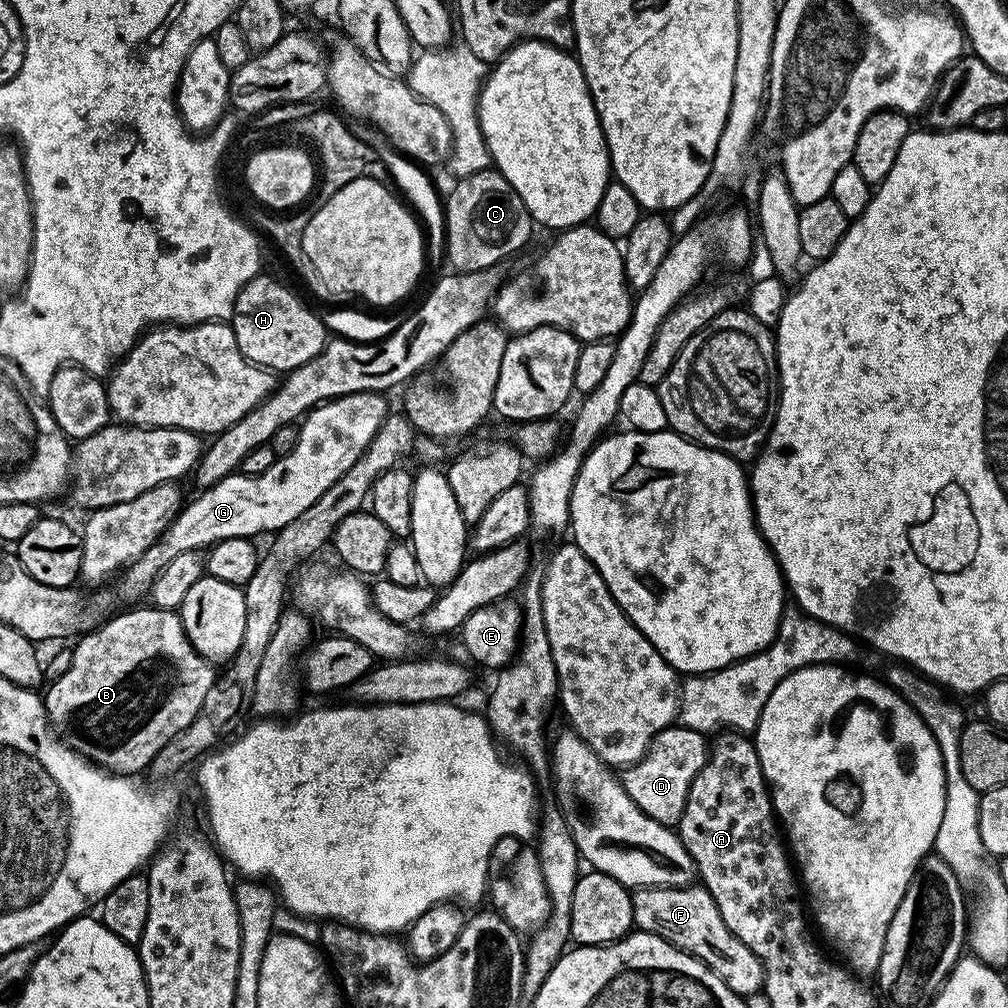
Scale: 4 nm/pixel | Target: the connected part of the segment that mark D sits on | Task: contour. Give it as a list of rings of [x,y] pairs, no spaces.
[[[683,726],[667,728],[654,737],[637,764],[629,764],[619,773],[620,781],[626,794],[630,794],[630,798],[634,798],[637,806],[650,818],[654,818],[654,822],[679,825],[690,786],[708,761],[709,751],[710,744],[705,733]]]

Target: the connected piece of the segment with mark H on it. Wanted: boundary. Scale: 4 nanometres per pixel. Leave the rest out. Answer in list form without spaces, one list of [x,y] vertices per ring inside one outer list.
[[[257,274],[238,295],[230,321],[242,354],[252,364],[287,374],[310,362],[326,343],[323,319],[315,316],[294,293],[265,274]]]

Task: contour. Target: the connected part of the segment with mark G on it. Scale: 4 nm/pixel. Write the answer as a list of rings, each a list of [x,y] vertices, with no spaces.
[[[359,392],[316,405],[303,417],[302,423],[299,425],[300,433],[294,450],[290,450],[290,454],[285,456],[278,456],[274,466],[270,466],[270,470],[257,476],[243,474],[227,476],[214,486],[196,494],[200,496],[194,497],[193,500],[191,497],[168,525],[168,529],[160,535],[160,539],[153,542],[127,569],[128,577],[125,578],[124,584],[128,587],[128,596],[132,602],[139,601],[136,599],[143,592],[145,595],[151,589],[156,575],[170,562],[174,562],[174,558],[178,558],[178,554],[194,552],[205,546],[222,542],[226,538],[238,538],[239,536],[256,538],[259,532],[275,534],[281,528],[286,527],[288,523],[294,522],[300,514],[309,510],[310,506],[314,506],[314,502],[317,502],[318,498],[321,498],[330,486],[338,482],[350,470],[354,462],[358,462],[360,456],[370,446],[376,431],[379,430],[390,413],[388,398],[383,392]]]

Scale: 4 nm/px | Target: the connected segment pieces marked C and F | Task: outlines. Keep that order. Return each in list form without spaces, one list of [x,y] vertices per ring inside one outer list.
[[[489,170],[470,174],[470,178],[456,180],[452,193],[446,196],[446,260],[452,263],[457,273],[477,272],[483,268],[497,267],[511,252],[516,252],[532,236],[534,221],[526,210],[522,198],[506,182],[498,171]]]
[[[689,886],[686,888],[637,888],[632,892],[632,909],[634,910],[633,925],[641,932],[649,932],[666,942],[670,942],[675,948],[683,948],[685,952],[701,960],[706,967],[734,994],[743,996],[755,996],[764,987],[764,967],[762,962],[741,940],[722,922],[722,914],[718,914],[718,906],[712,895],[703,886]]]

